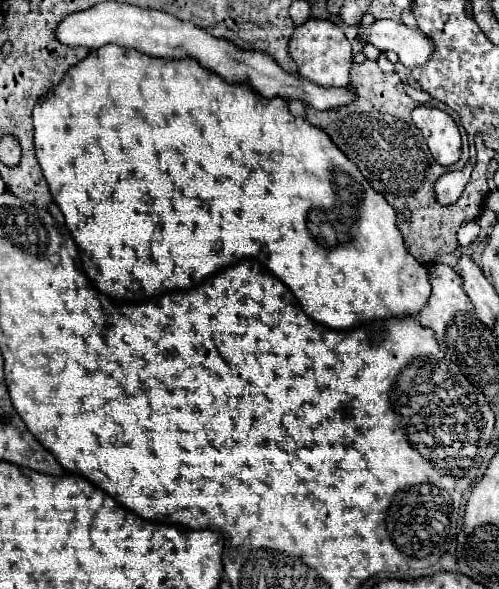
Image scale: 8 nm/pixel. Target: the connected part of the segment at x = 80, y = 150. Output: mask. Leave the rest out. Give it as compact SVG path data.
M102 46L98 50L92 50L88 58L80 60L76 66L72 66L64 80L50 90L48 96L40 98L40 102L36 102L34 106L34 144L36 144L36 156L38 156L38 162L42 166L42 172L44 172L44 178L48 180L48 186L50 186L50 192L52 192L52 198L54 202L58 204L58 208L62 210L64 218L66 218L66 226L76 242L76 248L80 252L80 262L82 262L82 268L86 272L86 276L94 282L94 286L108 298L116 300L116 302L144 302L144 300L150 300L162 292L168 292L168 290L188 290L188 288L194 288L198 286L202 280L206 280L208 276L216 274L218 270L222 270L224 266L232 266L232 262L240 262L240 260L246 260L246 258L254 258L258 260L260 264L264 264L272 274L276 274L276 278L280 282L284 282L292 294L298 298L302 310L316 322L328 326L328 328L334 328L334 330L350 330L354 326L360 326L368 320L380 320L380 318L388 318L388 316L406 316L406 314L412 314L416 316L416 312L420 312L424 308L424 302L428 300L430 296L430 280L428 280L428 270L426 266L422 264L416 264L414 258L410 258L406 246L404 246L404 238L400 234L400 230L396 228L396 212L394 208L384 200L382 194L376 194L374 190L370 190L370 184L366 182L366 178L360 174L360 170L356 168L356 164L352 164L340 150L336 144L332 144L332 140L328 138L328 134L324 134L320 128L308 124L304 118L294 118L288 110L288 104L284 100L276 100L272 98L272 102L268 102L266 98L260 98L258 94L252 94L252 90L248 90L248 86L228 86L222 78L216 78L216 74L208 74L208 70L200 70L200 66L196 66L196 62L192 60L162 60L162 58L148 58L146 54L140 54L138 50L130 50L130 48L120 48L120 46Z

